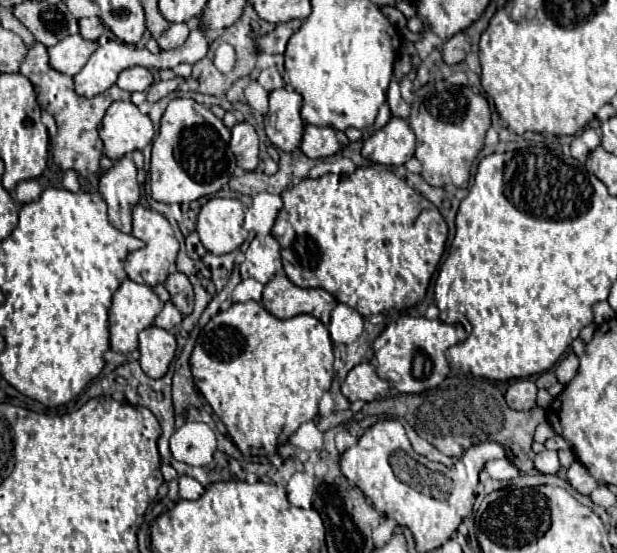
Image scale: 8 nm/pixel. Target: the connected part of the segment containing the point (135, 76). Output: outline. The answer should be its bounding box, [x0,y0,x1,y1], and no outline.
[117,66,153,92]

